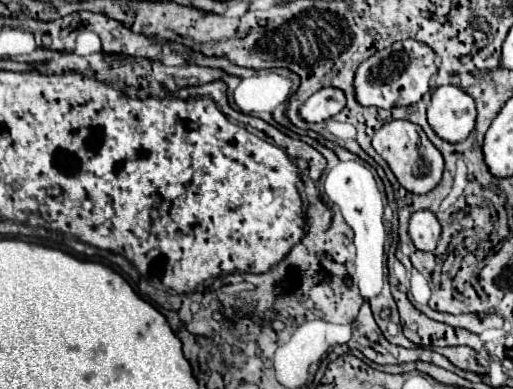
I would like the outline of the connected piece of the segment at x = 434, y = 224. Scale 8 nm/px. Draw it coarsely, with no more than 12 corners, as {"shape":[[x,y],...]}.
{"shape":[[432,211],[410,217],[410,239],[420,251],[432,251],[440,223]]}

